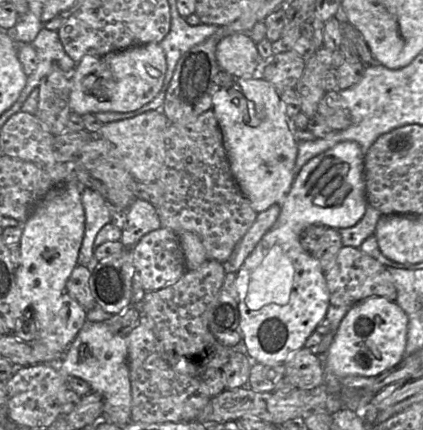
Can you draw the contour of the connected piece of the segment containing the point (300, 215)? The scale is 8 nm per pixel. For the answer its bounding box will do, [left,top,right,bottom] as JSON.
[236,141,367,364]

